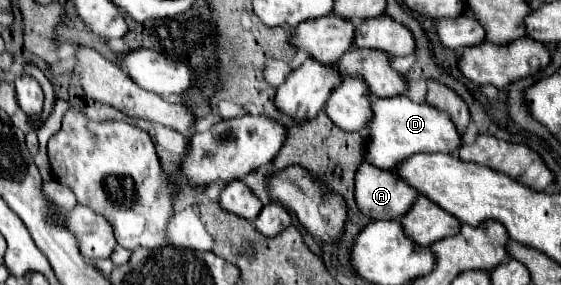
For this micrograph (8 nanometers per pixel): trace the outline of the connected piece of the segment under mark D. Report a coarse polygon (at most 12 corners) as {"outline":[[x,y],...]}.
{"outline":[[406,96],[372,98],[364,162],[454,154],[446,112]]}

